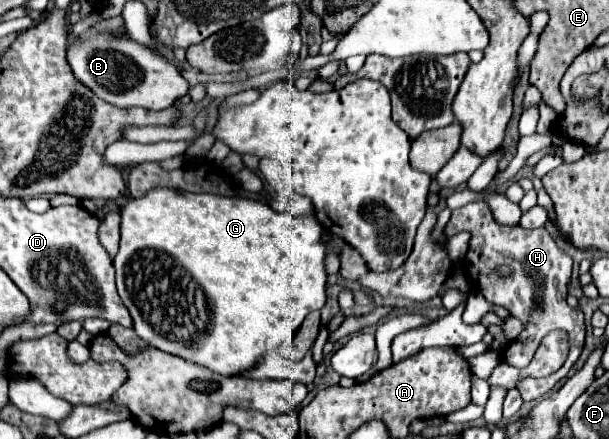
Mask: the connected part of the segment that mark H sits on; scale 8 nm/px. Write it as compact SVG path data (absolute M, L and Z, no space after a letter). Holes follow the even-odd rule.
M471 202L467 206L461 206L451 212L451 220L445 226L447 234L459 234L469 232L469 252L471 256L477 256L477 260L469 266L467 276L473 284L473 288L483 294L483 298L495 306L503 306L509 310L511 316L519 318L523 322L523 332L509 342L509 346L503 352L503 362L515 368L525 368L531 360L535 350L539 348L541 340L551 330L565 330L569 338L569 356L565 364L547 378L521 378L517 382L517 390L525 402L537 400L545 396L565 374L571 370L575 360L581 354L583 342L585 342L585 324L583 324L583 312L577 308L567 306L567 286L573 272L573 260L569 254L565 254L551 234L545 228L527 230L519 224L503 226L493 218L493 212L487 202ZM507 266L511 274L503 276L501 268Z

